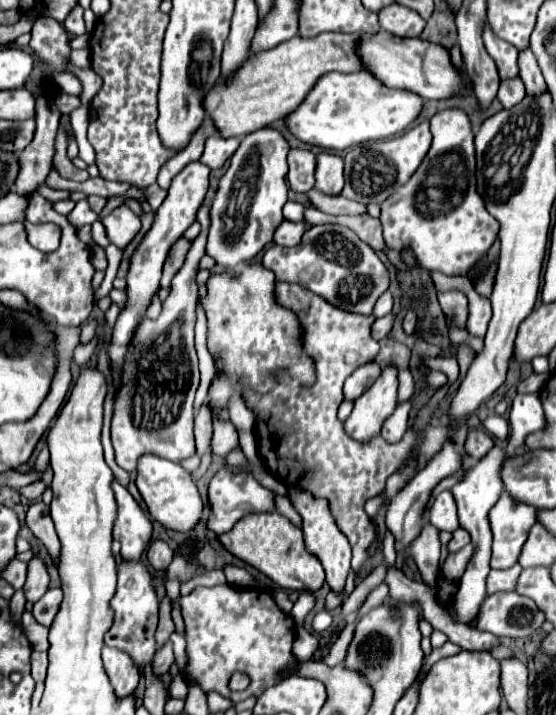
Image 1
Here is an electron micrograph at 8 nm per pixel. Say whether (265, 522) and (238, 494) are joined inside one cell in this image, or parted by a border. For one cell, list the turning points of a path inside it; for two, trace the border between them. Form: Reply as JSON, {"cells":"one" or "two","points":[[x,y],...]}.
{"cells":"two","points":[[219,536],[231,531],[240,519],[247,517],[249,514],[267,513],[275,510]]}

